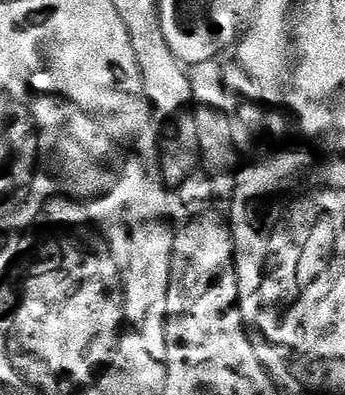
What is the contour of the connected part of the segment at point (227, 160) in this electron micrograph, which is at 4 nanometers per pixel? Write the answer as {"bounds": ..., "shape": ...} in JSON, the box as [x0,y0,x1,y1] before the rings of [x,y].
{"bounds":[188,58,241,203],"shape":[[[215,58],[208,62],[190,66],[188,73],[190,75],[190,87],[193,89],[194,102],[198,105],[195,109],[195,118],[197,119],[200,170],[208,175],[211,184],[213,184],[213,193],[216,200],[229,203],[236,193],[236,175],[241,168],[240,150],[239,146],[233,143],[228,117],[218,108],[207,107],[209,105],[218,106],[223,100],[223,84],[221,83],[223,65],[218,58]]]}

